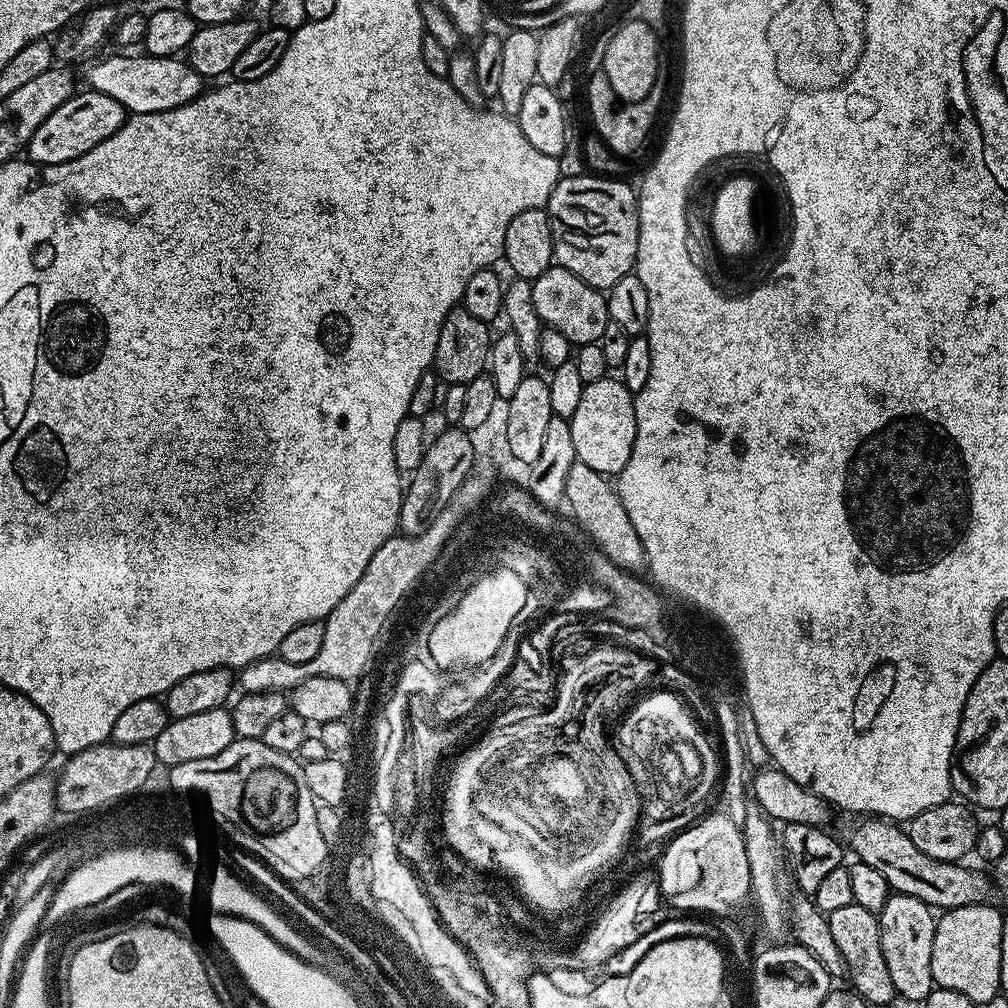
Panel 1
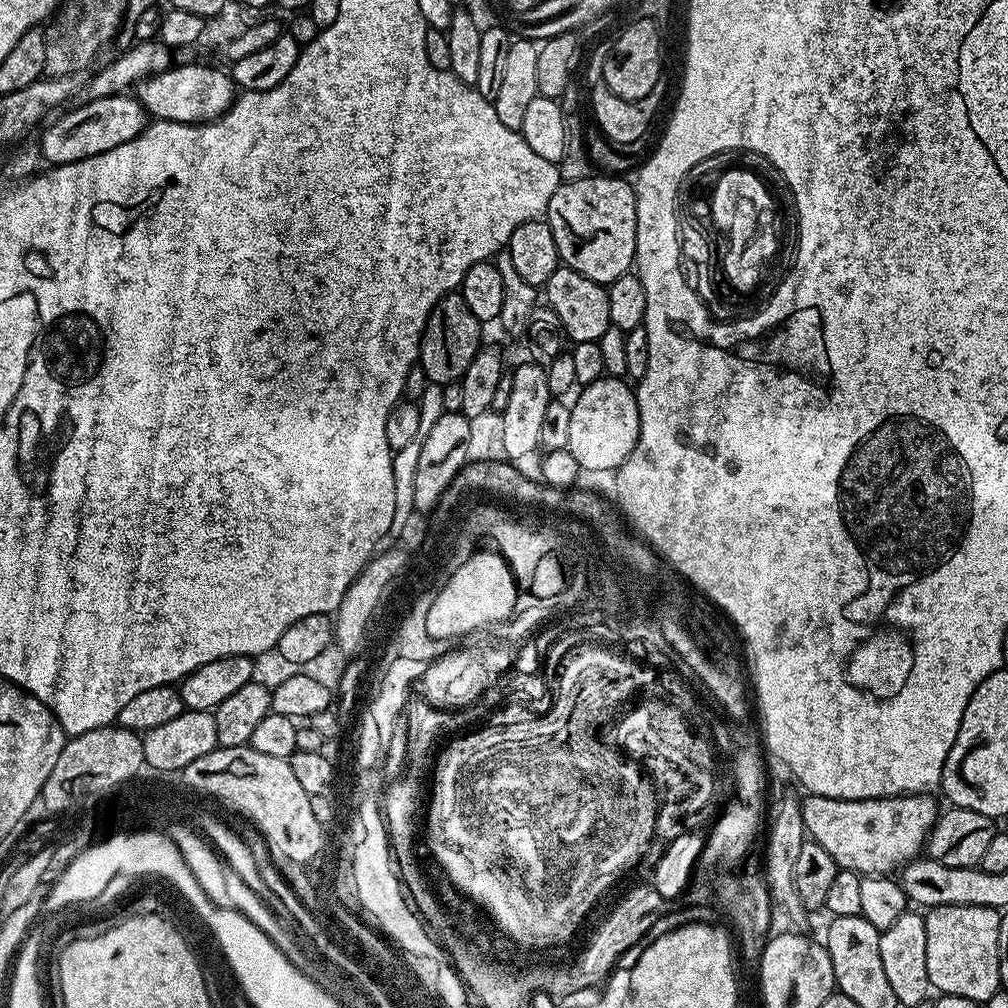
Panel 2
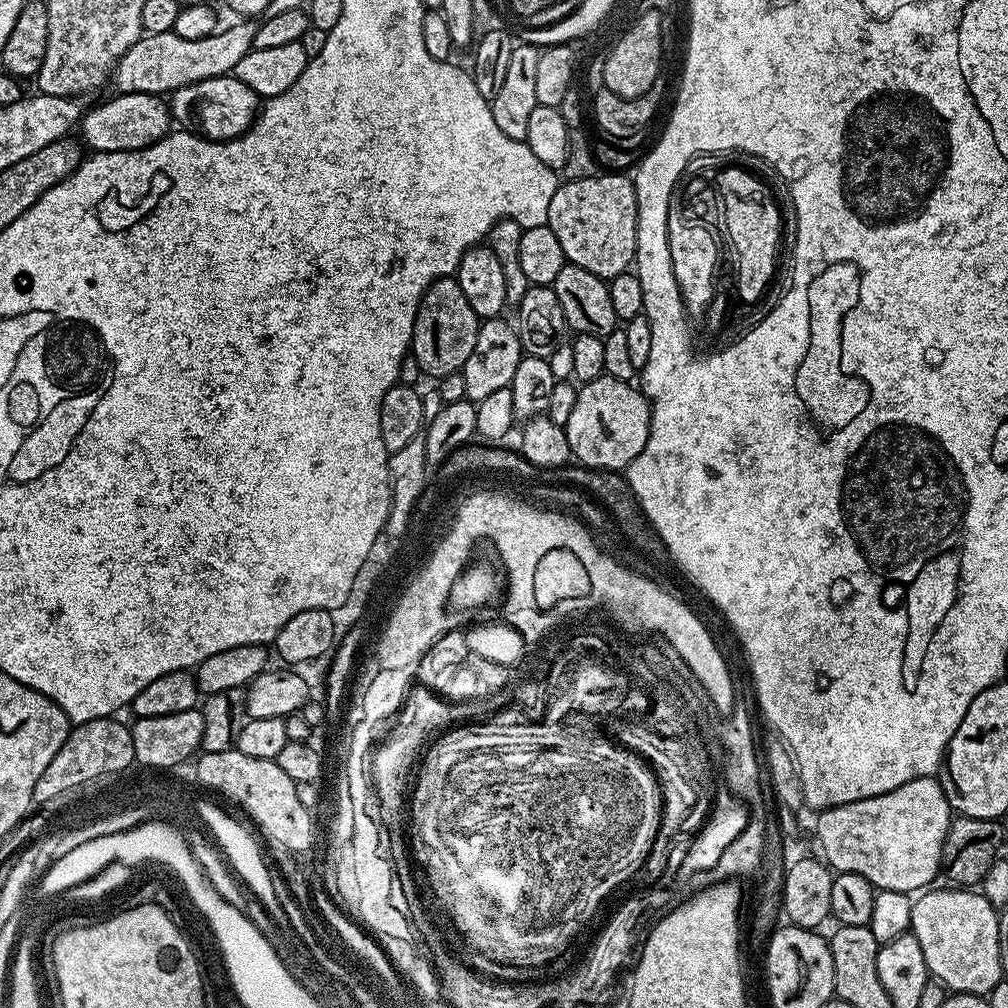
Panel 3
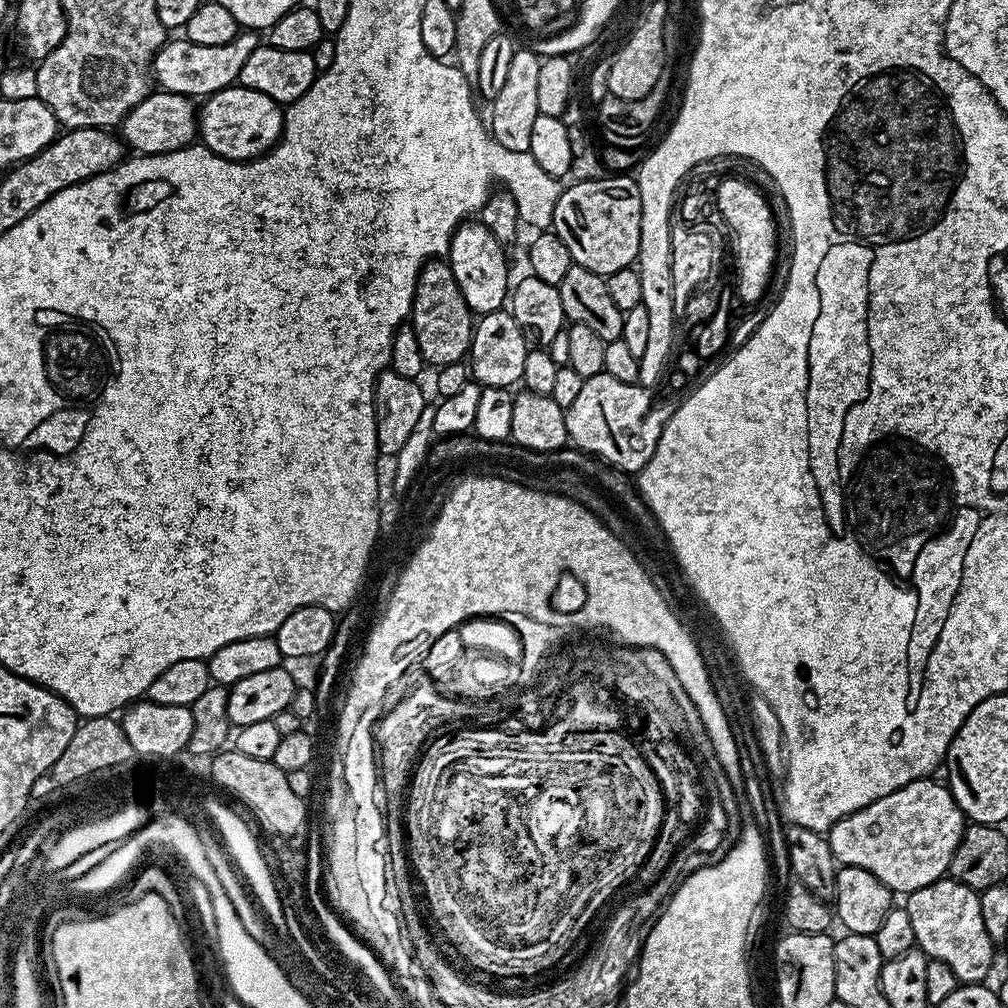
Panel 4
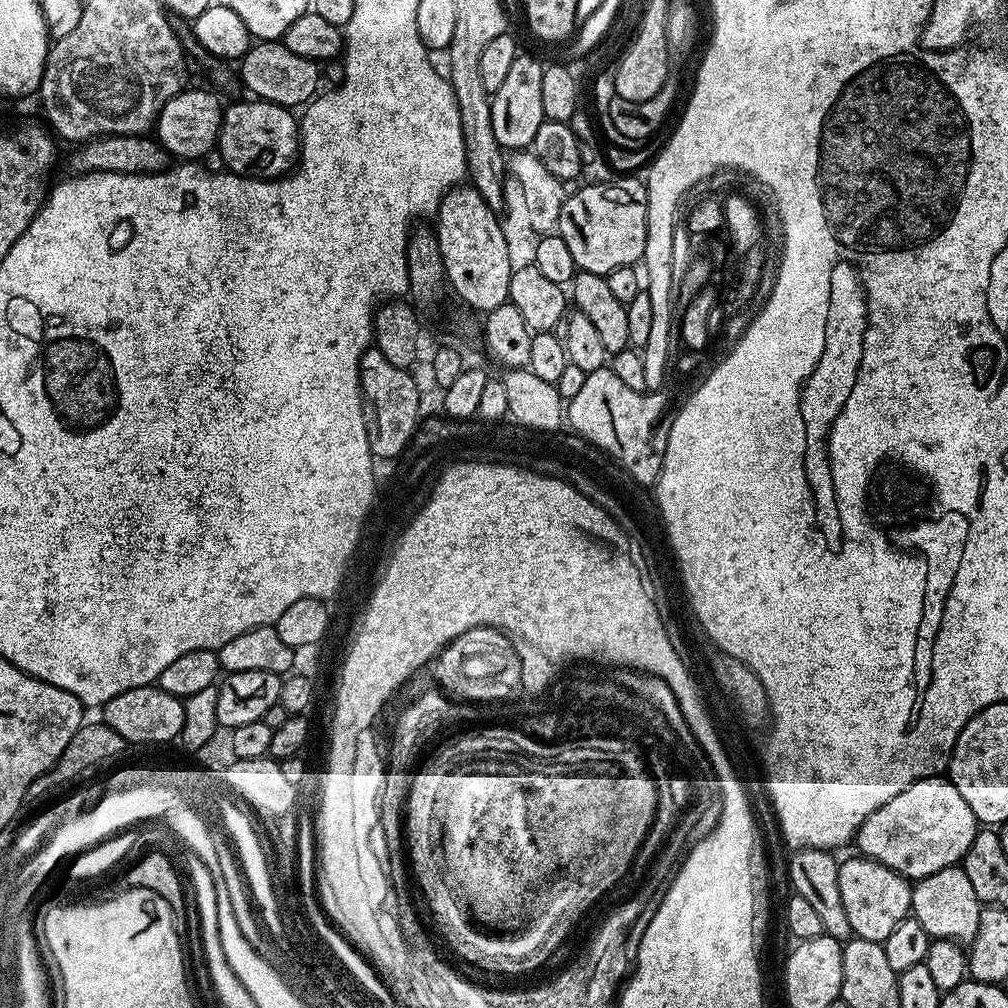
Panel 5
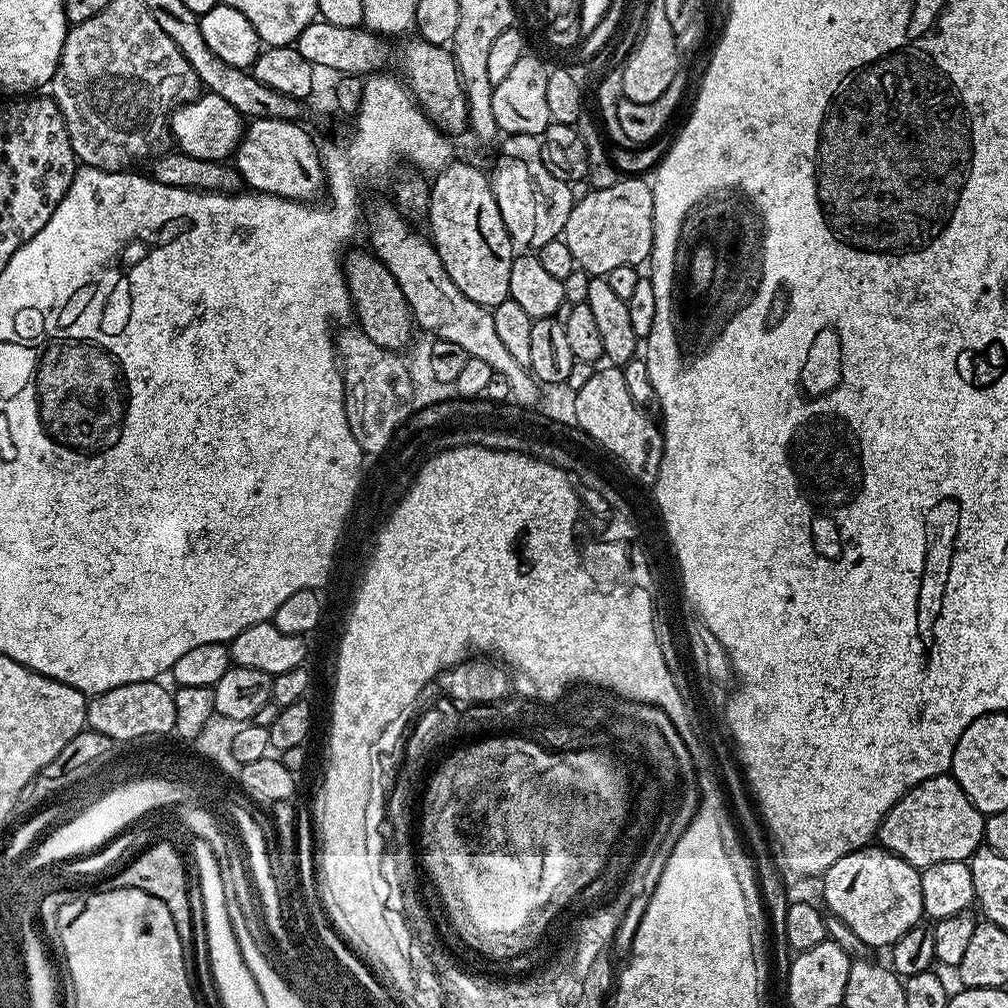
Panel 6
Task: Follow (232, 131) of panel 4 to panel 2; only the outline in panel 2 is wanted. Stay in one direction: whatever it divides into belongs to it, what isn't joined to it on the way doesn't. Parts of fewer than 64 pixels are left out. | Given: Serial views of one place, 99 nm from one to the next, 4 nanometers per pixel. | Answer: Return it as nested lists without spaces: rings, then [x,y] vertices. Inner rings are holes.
[[[178,64],[139,82],[138,99],[149,117],[183,124],[206,124],[232,107],[238,89],[225,69],[223,72],[208,64]]]

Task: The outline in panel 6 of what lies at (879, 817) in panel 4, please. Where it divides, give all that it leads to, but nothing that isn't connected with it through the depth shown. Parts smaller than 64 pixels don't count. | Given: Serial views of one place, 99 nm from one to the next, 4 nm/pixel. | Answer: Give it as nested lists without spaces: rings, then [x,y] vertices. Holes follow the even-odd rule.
[[[951,774],[935,776],[917,788],[910,788],[884,815],[878,844],[921,870],[938,862],[968,860],[981,847],[985,819],[984,813],[972,805],[962,786],[958,786]]]

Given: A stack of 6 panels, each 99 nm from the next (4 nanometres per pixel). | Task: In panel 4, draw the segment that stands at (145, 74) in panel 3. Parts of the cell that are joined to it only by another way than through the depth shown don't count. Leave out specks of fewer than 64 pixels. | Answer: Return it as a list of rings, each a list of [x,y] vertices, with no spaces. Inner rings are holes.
[[[242,30],[230,42],[226,42],[225,46],[203,46],[190,42],[187,38],[169,39],[156,52],[152,63],[153,77],[163,91],[207,98],[239,79],[243,63],[260,46],[257,36],[259,35],[255,31]]]

